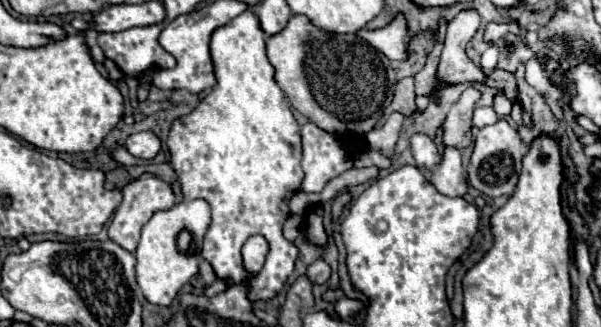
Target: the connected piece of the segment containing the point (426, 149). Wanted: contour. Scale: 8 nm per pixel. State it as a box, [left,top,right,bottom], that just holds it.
[410,134,440,170]

